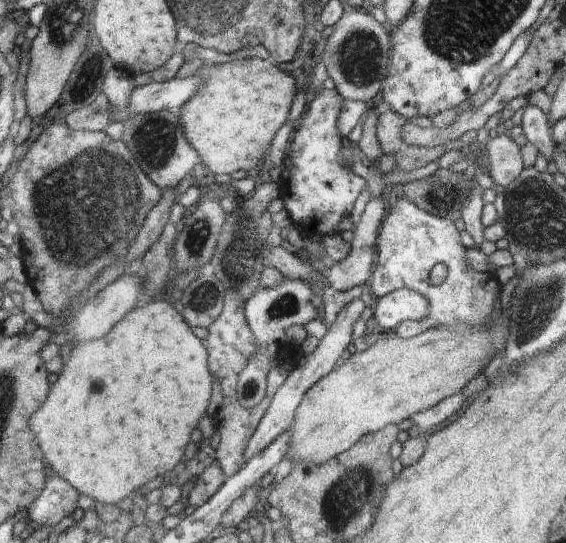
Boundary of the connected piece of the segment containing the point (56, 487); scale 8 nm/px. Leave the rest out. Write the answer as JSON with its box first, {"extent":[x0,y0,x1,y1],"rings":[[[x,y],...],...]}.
{"extent":[28,471,79,527],"rings":[[[50,471],[46,486],[44,486],[38,498],[28,508],[29,519],[34,520],[34,522],[41,522],[44,526],[53,527],[66,516],[79,514],[79,510],[76,507],[78,498],[79,492],[69,482]]]}

